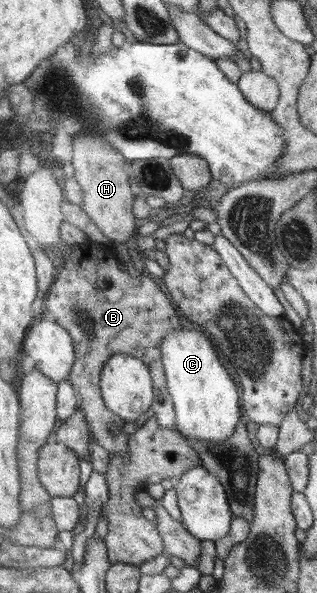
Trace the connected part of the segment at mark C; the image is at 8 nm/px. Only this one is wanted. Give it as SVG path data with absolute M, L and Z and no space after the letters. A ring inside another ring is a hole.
M181 326L180 330L170 330L160 347L166 390L176 412L175 428L180 434L203 442L225 442L233 436L237 423L244 416L239 388L216 355L214 343L200 330Z

